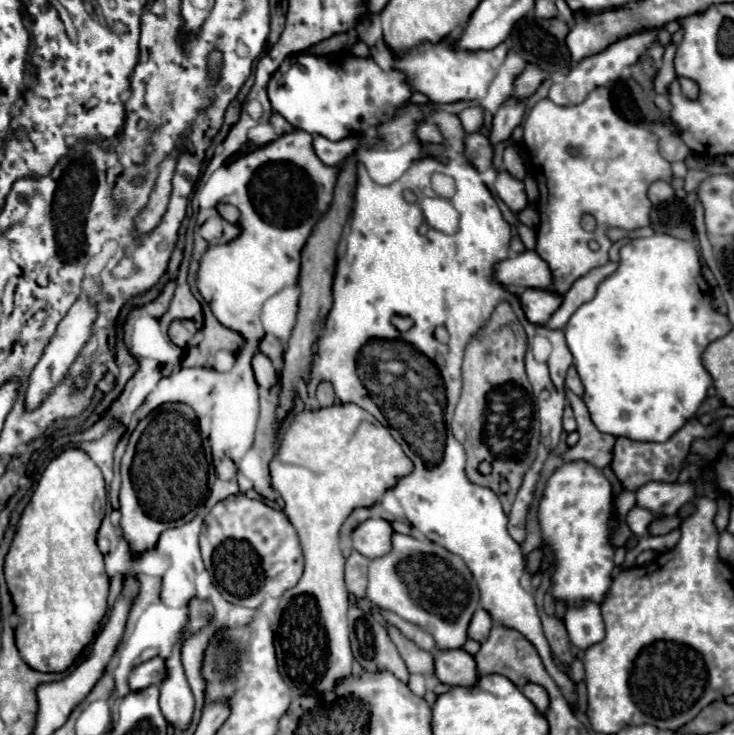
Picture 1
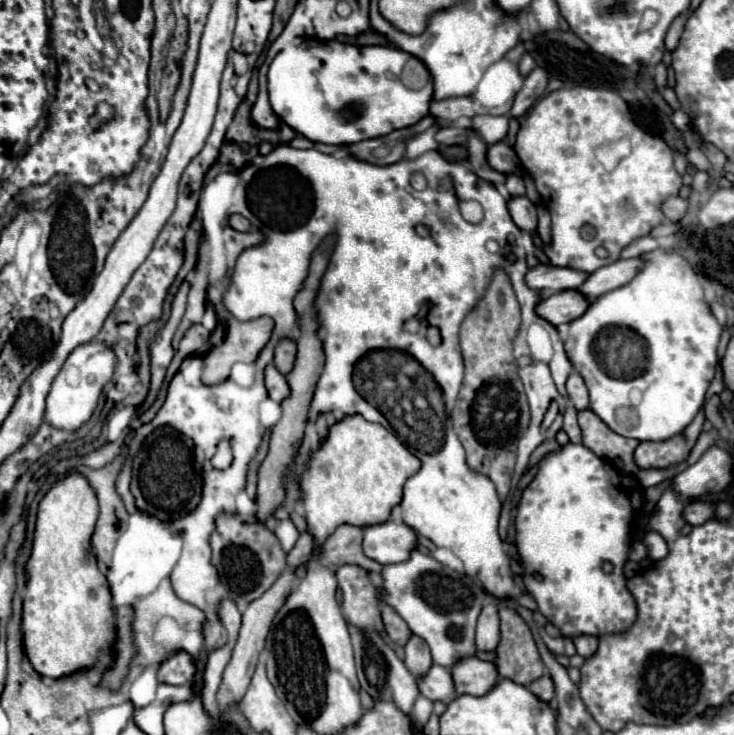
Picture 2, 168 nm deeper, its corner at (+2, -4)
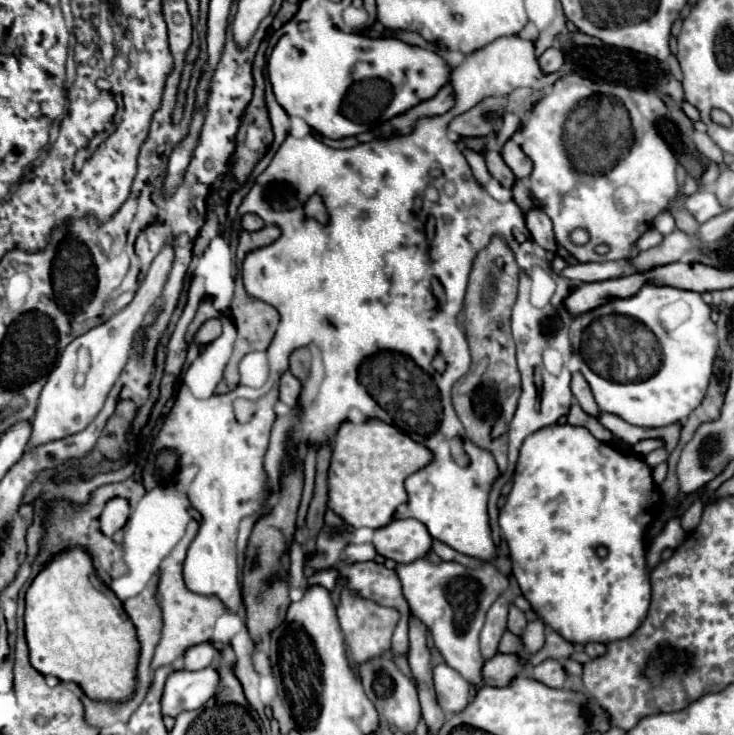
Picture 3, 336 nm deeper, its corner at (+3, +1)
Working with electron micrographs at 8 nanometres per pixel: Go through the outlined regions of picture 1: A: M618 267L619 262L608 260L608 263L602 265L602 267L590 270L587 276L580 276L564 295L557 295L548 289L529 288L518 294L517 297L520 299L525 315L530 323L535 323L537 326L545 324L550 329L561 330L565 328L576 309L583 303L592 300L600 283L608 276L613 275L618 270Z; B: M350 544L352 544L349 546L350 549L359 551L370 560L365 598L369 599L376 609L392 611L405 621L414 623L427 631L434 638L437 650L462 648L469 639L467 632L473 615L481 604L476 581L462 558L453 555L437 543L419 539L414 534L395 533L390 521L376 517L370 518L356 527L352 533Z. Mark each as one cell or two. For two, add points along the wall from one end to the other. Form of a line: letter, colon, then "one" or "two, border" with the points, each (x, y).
A: two, border (563, 295), (558, 308), (545, 324)
B: two, border (394, 532), (391, 536), (391, 548), (383, 555), (370, 560)

